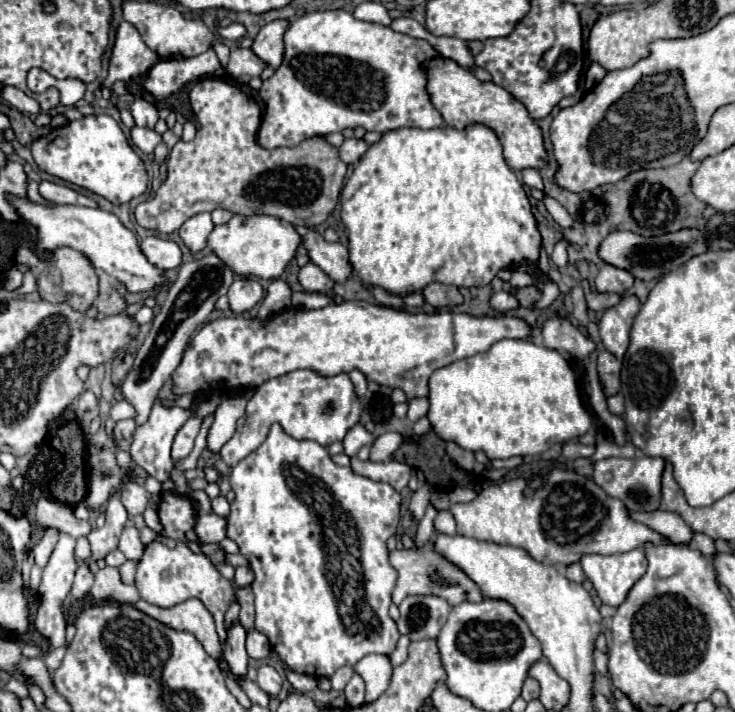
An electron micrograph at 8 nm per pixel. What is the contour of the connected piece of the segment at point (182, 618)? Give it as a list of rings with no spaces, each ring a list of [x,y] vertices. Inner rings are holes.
[[[190,598],[184,604],[176,604],[172,608],[160,608],[146,600],[138,600],[134,606],[174,630],[184,630],[184,632],[194,634],[196,640],[204,646],[204,650],[218,662],[220,670],[222,672],[228,670],[228,666],[226,666],[228,662],[224,658],[222,642],[216,634],[212,614],[204,608],[204,604],[198,598]]]

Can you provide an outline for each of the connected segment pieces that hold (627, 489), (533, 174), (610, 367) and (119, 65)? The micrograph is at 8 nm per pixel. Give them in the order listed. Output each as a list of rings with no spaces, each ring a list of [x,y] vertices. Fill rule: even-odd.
[[[638,456],[638,458],[606,458],[594,464],[592,478],[608,496],[618,498],[626,504],[632,512],[656,512],[662,502],[662,490],[660,480],[664,472],[664,460],[662,458],[650,458],[650,456]]]
[[[528,168],[528,170],[522,170],[522,180],[524,180],[524,184],[528,184],[530,188],[538,188],[538,190],[544,190],[544,186],[542,186],[542,178],[540,178],[540,174],[538,174],[538,170],[534,170],[534,168]]]
[[[602,350],[598,354],[598,376],[600,376],[600,384],[606,392],[606,396],[612,396],[612,392],[618,392],[618,388],[620,388],[620,362],[608,350]]]
[[[120,22],[118,30],[116,30],[112,56],[110,56],[108,76],[106,76],[104,84],[110,88],[116,80],[128,80],[132,76],[146,74],[148,68],[158,58],[160,56],[144,44],[142,36],[138,34],[138,30],[132,24]]]

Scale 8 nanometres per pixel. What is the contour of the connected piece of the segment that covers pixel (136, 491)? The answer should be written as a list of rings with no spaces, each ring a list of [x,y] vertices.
[[[128,482],[122,488],[122,504],[128,510],[128,514],[144,514],[148,506],[148,492],[144,490],[144,486]]]

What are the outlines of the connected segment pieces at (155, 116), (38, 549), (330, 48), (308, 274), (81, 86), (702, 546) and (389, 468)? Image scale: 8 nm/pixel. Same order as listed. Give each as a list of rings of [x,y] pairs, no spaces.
[[[134,100],[134,104],[130,106],[130,112],[136,120],[136,126],[144,126],[144,128],[154,128],[159,120],[159,109],[148,100]]]
[[[50,528],[50,530],[44,532],[44,536],[40,538],[40,542],[32,548],[32,554],[34,554],[34,560],[36,560],[36,566],[38,566],[38,568],[44,568],[44,566],[46,566],[50,554],[52,554],[52,550],[54,550],[56,540],[58,540],[58,532]]]
[[[344,10],[310,12],[296,18],[284,32],[282,66],[260,88],[266,108],[258,144],[268,150],[296,146],[308,136],[356,126],[374,132],[404,126],[442,126],[442,116],[432,108],[424,92],[420,64],[428,56],[436,56],[436,52],[426,40],[410,38],[382,24],[356,20]]]
[[[308,262],[300,274],[298,274],[298,280],[302,284],[302,288],[306,292],[320,292],[320,294],[328,294],[332,288],[334,288],[334,280],[328,278],[316,264]]]
[[[58,80],[56,88],[60,90],[60,104],[62,106],[74,106],[82,100],[86,92],[86,84],[80,80]]]
[[[694,532],[694,548],[696,550],[700,550],[702,554],[706,554],[706,556],[712,556],[714,552],[716,552],[716,548],[714,548],[714,542],[712,542],[712,538],[710,536],[706,536],[706,534],[700,534],[700,532]]]
[[[352,456],[352,470],[360,476],[370,478],[370,480],[386,482],[398,492],[410,480],[410,466],[404,464],[404,462],[396,462],[396,460],[388,460],[388,462],[370,462],[370,460],[366,460],[366,462],[362,462],[362,460]]]

